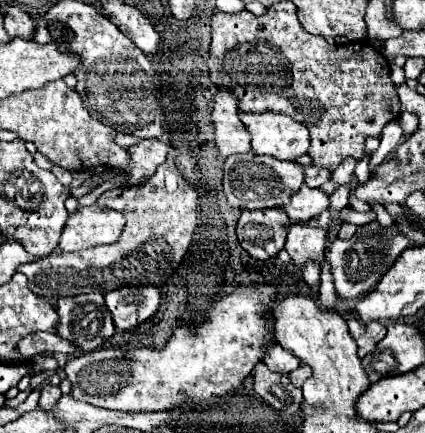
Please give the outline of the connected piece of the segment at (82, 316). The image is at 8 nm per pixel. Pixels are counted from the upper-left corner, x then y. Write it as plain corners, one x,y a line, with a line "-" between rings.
90,292
90,294
78,294
78,296
68,296
68,298
58,298
58,328
56,332
66,338
72,340
76,346
80,346
82,350
96,350
104,338
114,334
114,322
110,316
110,310
104,304
104,296
100,292

